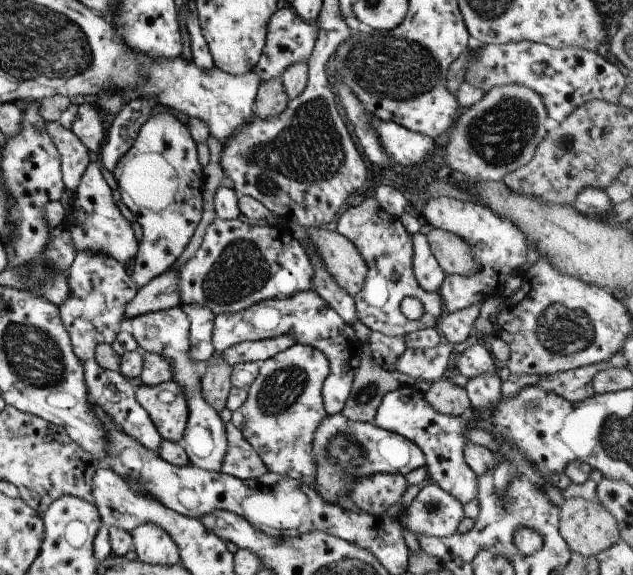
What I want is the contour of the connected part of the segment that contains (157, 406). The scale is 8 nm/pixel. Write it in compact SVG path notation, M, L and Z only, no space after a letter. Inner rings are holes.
M172 380L153 386L142 384L135 398L149 413L161 437L179 443L188 421L188 404L179 385Z

